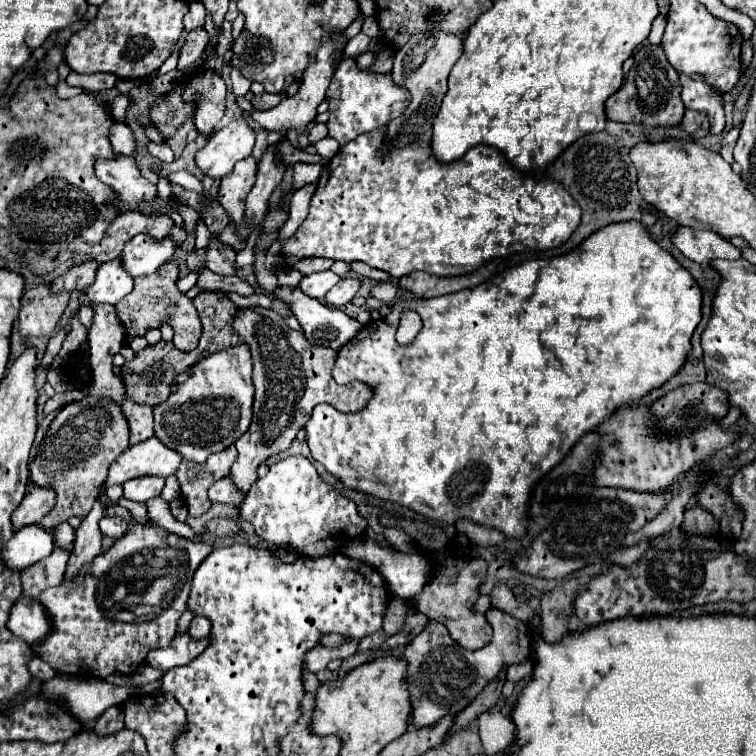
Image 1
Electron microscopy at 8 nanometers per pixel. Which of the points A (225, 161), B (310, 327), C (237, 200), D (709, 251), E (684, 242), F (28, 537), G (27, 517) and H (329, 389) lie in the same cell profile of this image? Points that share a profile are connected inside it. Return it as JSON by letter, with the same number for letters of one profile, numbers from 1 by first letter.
{"A":1,"B":2,"C":3,"D":4,"E":4,"F":5,"G":6,"H":7}

